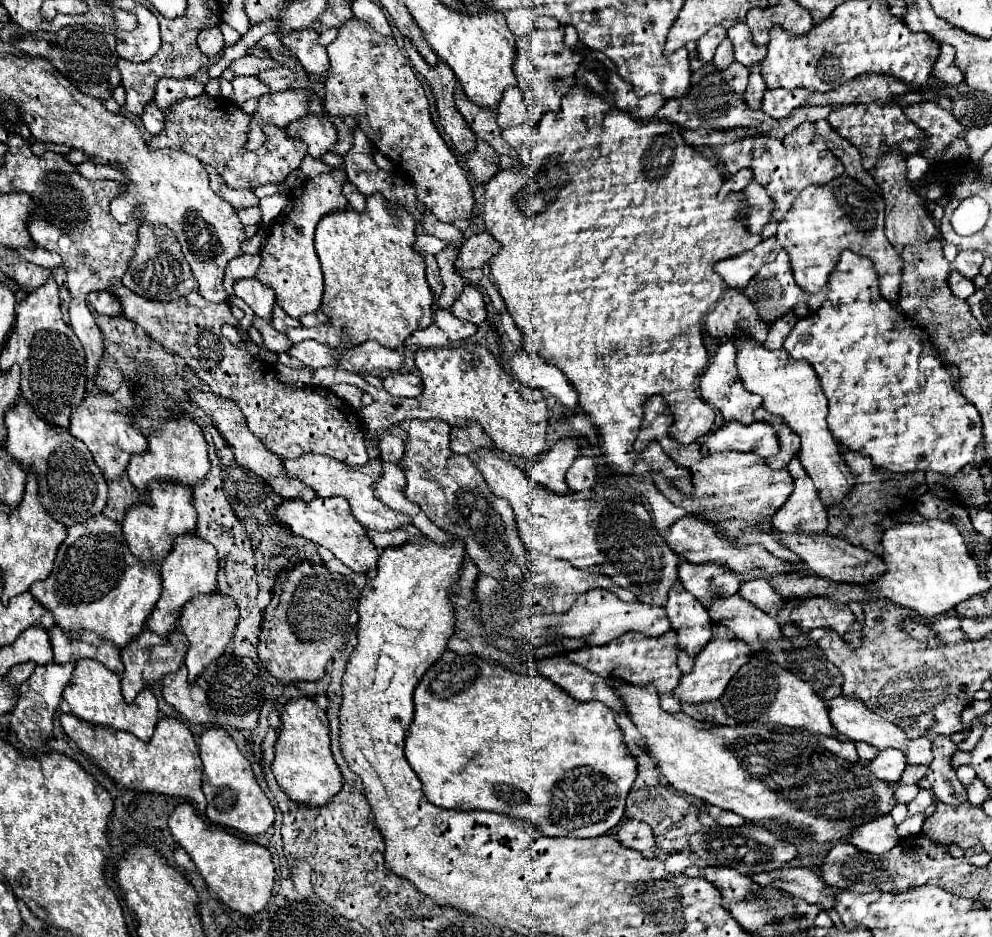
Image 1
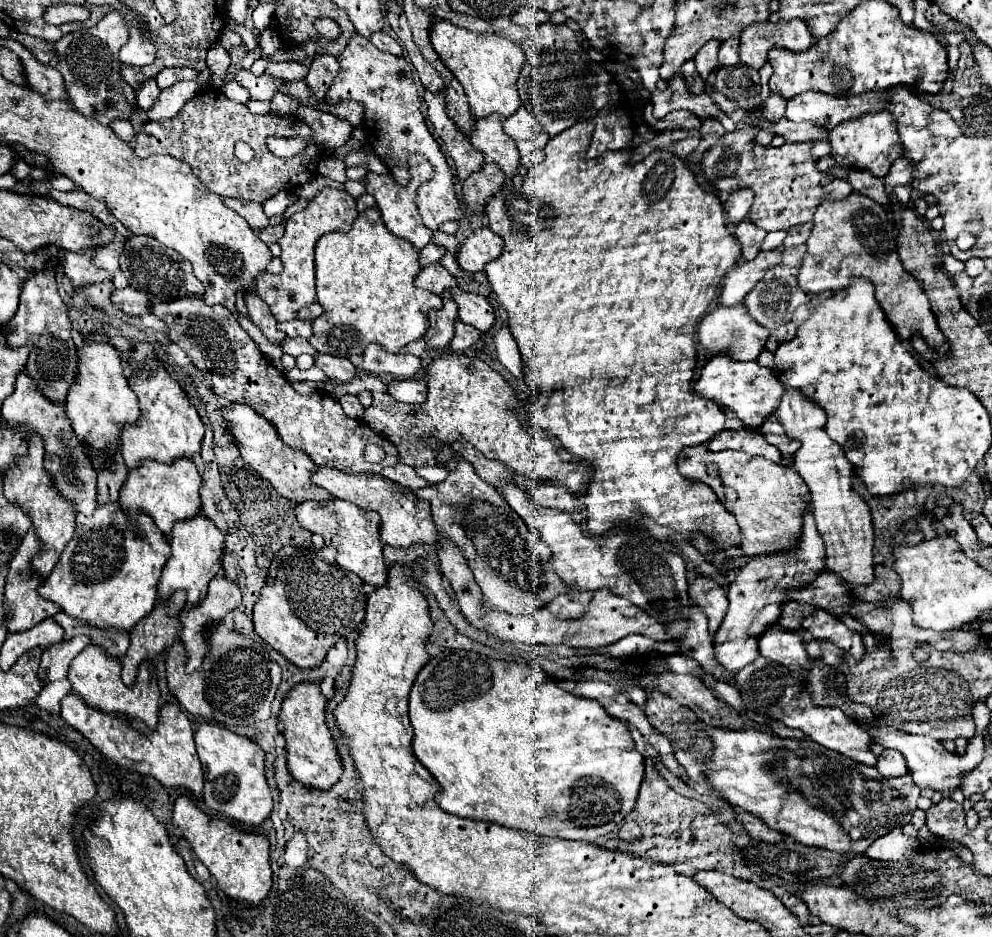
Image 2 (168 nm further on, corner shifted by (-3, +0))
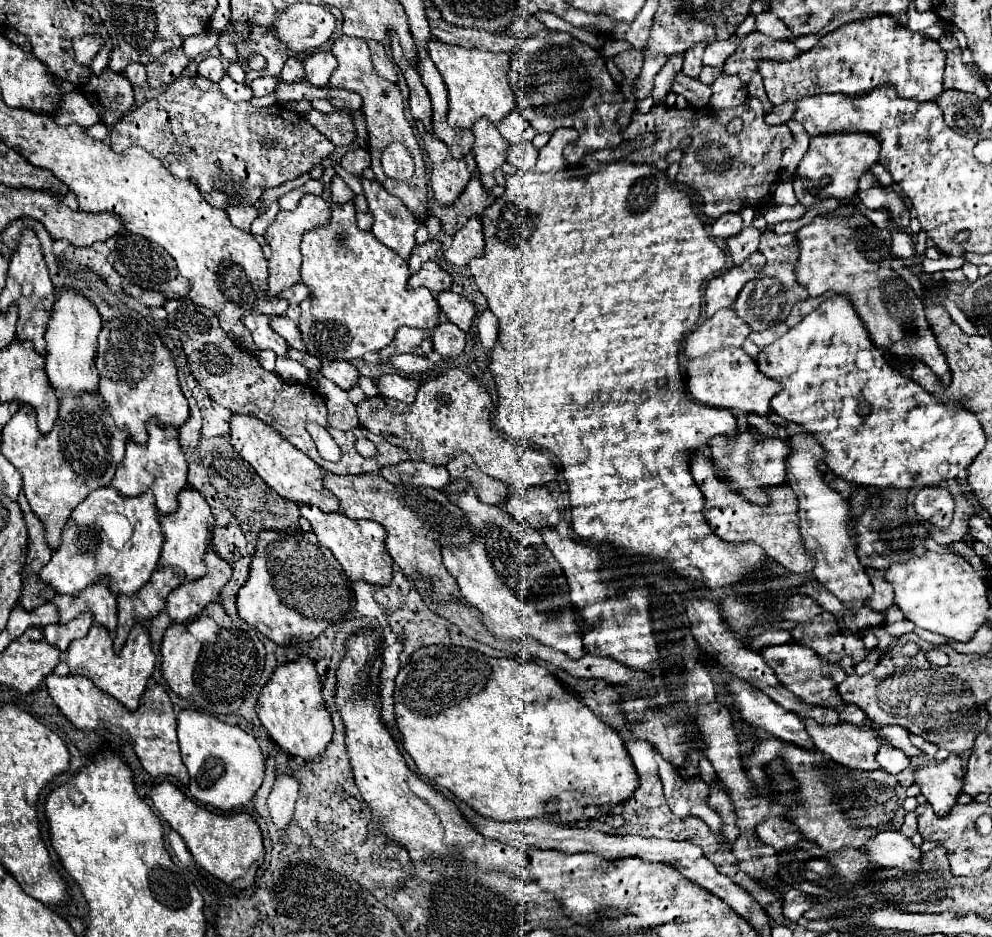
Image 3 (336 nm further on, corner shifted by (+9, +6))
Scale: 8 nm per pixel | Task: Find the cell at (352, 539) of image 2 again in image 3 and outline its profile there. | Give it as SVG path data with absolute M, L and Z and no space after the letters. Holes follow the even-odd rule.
M300 505L300 515L306 517L312 525L314 535L318 537L320 545L328 547L346 575L352 581L366 581L370 585L388 585L392 579L392 559L386 551L384 539L386 531L382 525L364 519L350 519L344 513L324 513L314 505Z

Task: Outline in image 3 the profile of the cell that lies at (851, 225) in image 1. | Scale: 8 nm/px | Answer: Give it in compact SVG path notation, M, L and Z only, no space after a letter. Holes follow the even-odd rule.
M856 205L848 207L852 209L852 215L818 215L796 233L800 255L794 273L798 283L808 289L810 297L818 297L826 291L848 295L862 317L872 343L892 355L924 361L944 381L944 385L950 383L946 353L938 349L936 337L926 321L922 301L890 267L894 261L890 251L890 231L878 229L858 211Z

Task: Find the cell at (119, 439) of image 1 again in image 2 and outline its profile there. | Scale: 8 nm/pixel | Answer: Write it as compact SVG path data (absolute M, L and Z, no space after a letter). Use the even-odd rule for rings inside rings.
M102 329L82 337L82 347L78 347L76 381L68 389L64 407L80 441L88 441L96 449L110 445L110 453L118 453L122 425L136 423L140 417L136 393L126 385L126 377L122 373L120 355Z

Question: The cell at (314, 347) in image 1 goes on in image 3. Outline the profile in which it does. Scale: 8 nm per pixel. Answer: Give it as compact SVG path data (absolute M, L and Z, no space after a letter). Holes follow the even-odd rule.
M322 359L320 373L324 377L328 377L330 381L334 381L344 391L348 391L350 387L354 387L358 383L358 369L352 363L348 363L348 361Z

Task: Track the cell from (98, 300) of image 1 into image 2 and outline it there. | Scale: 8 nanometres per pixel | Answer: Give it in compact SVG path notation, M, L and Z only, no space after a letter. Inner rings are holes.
M124 287L120 291L114 291L112 301L120 311L124 311L128 315L146 315L150 311L150 301L148 301L146 293L136 291L132 287Z

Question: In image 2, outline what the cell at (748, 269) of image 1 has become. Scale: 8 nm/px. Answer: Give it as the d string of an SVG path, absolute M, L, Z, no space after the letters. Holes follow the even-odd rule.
M760 251L754 261L744 261L732 267L722 279L720 305L732 307L736 303L742 303L744 297L750 293L750 289L764 277L764 273L776 267L780 261L782 255L778 251Z

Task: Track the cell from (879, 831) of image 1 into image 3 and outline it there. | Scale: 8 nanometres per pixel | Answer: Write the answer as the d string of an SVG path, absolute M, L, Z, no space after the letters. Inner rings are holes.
M882 831L870 843L866 843L864 853L878 867L896 867L900 871L918 869L918 859L922 851L912 845L908 837L900 831Z

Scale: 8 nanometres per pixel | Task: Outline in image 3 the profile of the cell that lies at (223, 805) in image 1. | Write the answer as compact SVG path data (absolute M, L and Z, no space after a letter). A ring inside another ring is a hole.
M188 709L178 713L178 741L182 761L190 773L188 789L194 799L222 811L234 811L252 801L264 779L264 757L252 735L236 725Z

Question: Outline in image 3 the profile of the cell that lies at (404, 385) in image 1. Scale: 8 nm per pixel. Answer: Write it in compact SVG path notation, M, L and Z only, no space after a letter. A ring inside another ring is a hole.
M388 373L388 375L382 375L376 385L380 389L380 395L402 401L402 403L412 403L420 383L414 377L406 377L400 373Z

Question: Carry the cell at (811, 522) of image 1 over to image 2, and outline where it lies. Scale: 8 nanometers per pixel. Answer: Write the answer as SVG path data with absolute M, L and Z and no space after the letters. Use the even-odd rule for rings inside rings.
M806 511L802 537L800 537L796 549L786 551L786 553L774 553L774 555L750 559L738 571L734 583L730 583L730 587L728 587L730 607L726 611L726 617L724 617L718 633L714 635L713 645L718 663L724 669L728 669L732 675L736 675L748 663L752 663L760 655L758 645L756 645L758 637L778 623L778 619L782 615L782 605L792 601L790 593L810 585L818 577L818 571L822 571L822 569L824 569L822 537L818 537L812 511Z

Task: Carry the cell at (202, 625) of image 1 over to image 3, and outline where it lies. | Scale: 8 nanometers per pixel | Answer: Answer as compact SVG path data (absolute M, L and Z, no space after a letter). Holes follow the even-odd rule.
M212 551L204 557L208 573L192 583L182 583L170 591L166 599L166 611L174 623L184 623L186 619L198 615L208 603L216 603L222 587L230 581L230 565L214 555Z

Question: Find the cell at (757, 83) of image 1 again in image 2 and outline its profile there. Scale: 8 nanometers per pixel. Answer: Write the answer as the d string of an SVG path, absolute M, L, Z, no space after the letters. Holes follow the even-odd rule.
M772 93L768 97L768 101L762 105L762 115L770 123L780 121L784 117L784 113L786 113L786 99L784 97L778 97L776 93Z

